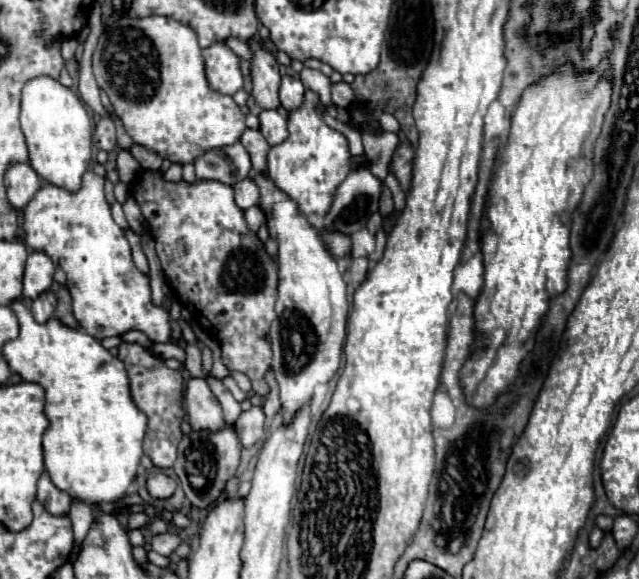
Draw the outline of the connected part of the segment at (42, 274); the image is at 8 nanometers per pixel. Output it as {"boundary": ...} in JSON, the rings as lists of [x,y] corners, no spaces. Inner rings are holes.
{"boundary":[[[31,252],[25,264],[25,278],[23,278],[23,298],[35,300],[41,292],[49,290],[53,284],[55,264],[43,252]]]}

